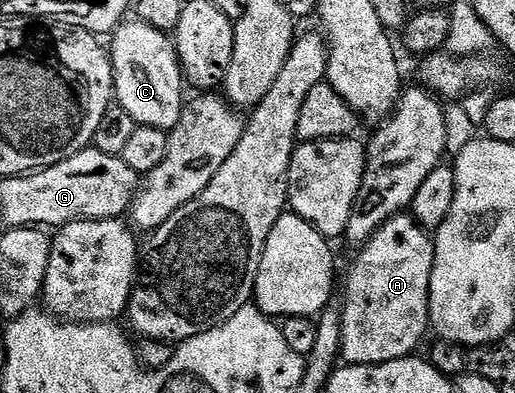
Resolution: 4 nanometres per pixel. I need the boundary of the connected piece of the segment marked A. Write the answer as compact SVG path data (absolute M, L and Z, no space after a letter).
M405 212L391 218L355 254L344 282L344 306L339 307L343 361L350 366L377 366L409 357L430 330L428 297L436 255L433 235Z

